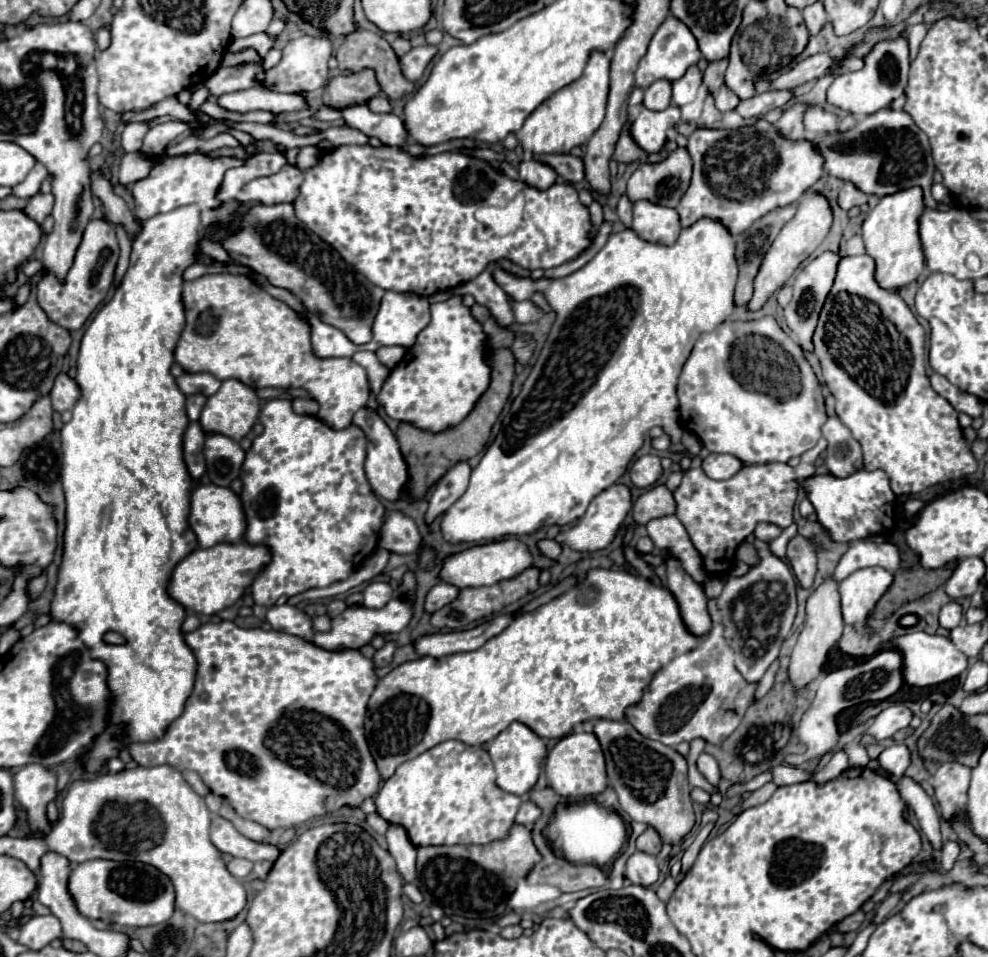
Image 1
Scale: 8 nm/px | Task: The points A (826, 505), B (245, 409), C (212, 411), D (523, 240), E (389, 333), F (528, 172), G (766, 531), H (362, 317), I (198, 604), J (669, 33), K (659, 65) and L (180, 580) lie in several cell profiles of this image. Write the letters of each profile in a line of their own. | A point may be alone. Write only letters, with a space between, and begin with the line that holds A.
A
B C
D
E
F
G
H
I L
J K

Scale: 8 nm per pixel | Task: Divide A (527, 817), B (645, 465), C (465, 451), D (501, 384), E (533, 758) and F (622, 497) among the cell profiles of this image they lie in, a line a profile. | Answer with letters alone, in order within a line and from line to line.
A
B
C D
E
F

